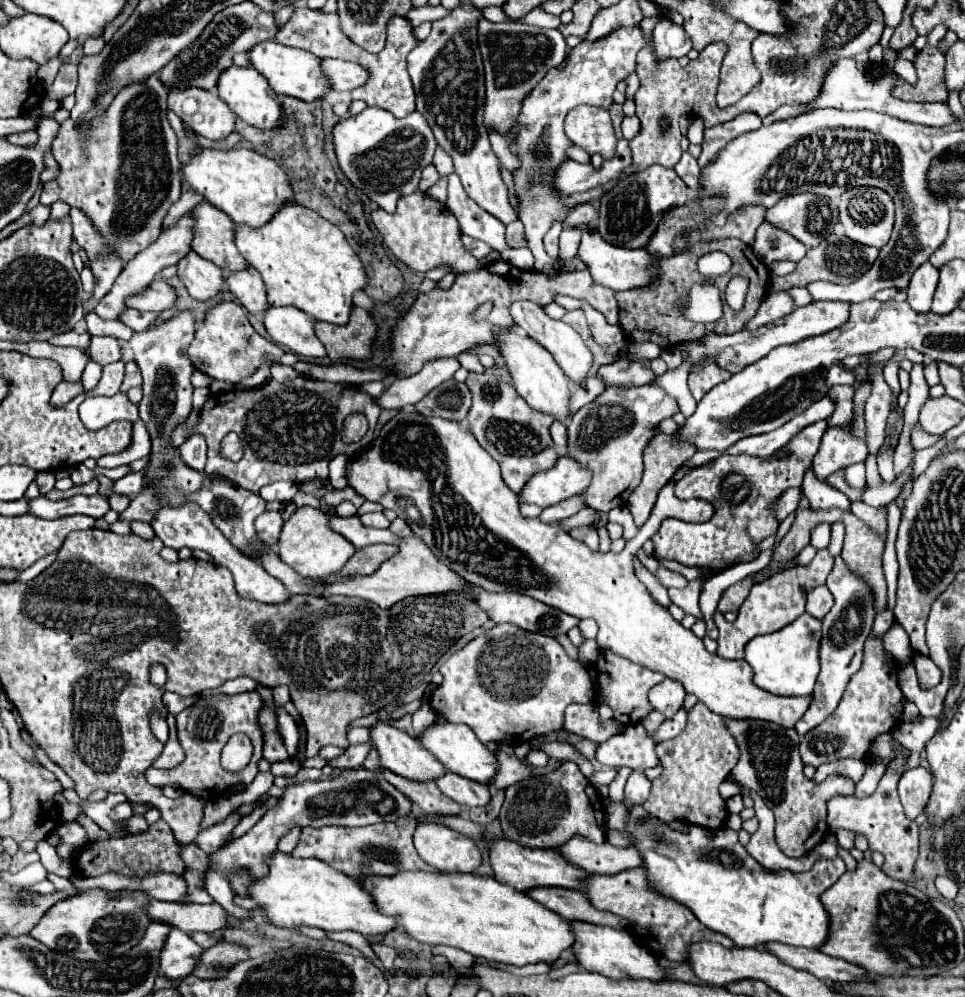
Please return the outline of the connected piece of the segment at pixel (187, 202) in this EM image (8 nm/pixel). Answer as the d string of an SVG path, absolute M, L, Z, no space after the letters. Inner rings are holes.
M182 181L182 193L180 199L172 205L170 213L166 215L164 219L164 225L162 225L162 231L166 231L168 227L172 227L182 215L186 215L194 205L198 205L198 201L202 201L202 197L198 193L194 193L193 189L190 189L188 183Z

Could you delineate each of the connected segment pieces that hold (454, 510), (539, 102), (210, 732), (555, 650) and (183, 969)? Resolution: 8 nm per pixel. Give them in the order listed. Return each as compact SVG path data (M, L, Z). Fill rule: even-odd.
M398 411L398 415L392 417L382 429L382 433L374 439L374 445L362 451L358 459L346 463L346 479L348 485L360 495L364 495L368 501L376 501L384 505L384 509L392 509L398 517L406 519L414 535L422 539L432 549L432 553L440 561L444 561L446 567L464 577L468 583L488 593L522 593L578 619L594 619L600 627L600 649L612 651L638 665L644 665L652 671L664 673L666 677L680 681L686 693L696 695L698 701L702 701L710 711L718 715L734 719L750 717L772 721L784 727L794 727L794 723L804 715L810 705L810 697L778 697L766 693L764 689L758 689L750 681L752 669L744 659L726 660L708 653L702 639L696 637L690 629L682 627L682 623L678 623L666 607L658 605L650 591L634 575L632 557L638 553L644 541L648 541L658 531L662 519L678 517L702 523L712 517L712 505L708 501L676 499L673 480L664 485L648 521L620 553L590 553L586 545L572 539L566 531L550 523L542 523L540 519L522 517L522 513L518 511L518 497L502 481L498 463L490 457L490 453L486 453L478 445L470 429L462 427L458 421L450 421L444 417L426 417L418 411ZM412 507L416 507L420 515L410 517Z
M622 27L596 41L584 39L580 45L570 49L566 65L552 67L522 101L520 115L514 123L516 137L510 147L520 161L520 167L512 173L512 179L514 191L518 195L518 213L526 227L526 239L534 255L534 269L538 273L544 273L548 277L556 277L560 273L558 261L546 255L542 237L556 221L562 223L570 211L564 203L564 197L560 197L552 185L556 169L564 161L568 161L566 151L572 147L572 141L564 135L564 119L578 105L610 109L610 105L614 103L612 93L616 89L616 83L618 79L626 79L636 71L636 53L642 45L644 37L638 27Z
M256 691L240 695L214 695L212 705L190 705L176 715L178 721L178 741L186 753L186 759L174 769L148 769L146 779L154 787L176 785L182 791L210 801L226 793L234 785L250 785L258 773L258 761L262 759L262 731L258 725L258 711L262 707L260 695ZM234 733L246 733L254 745L252 759L246 769L232 773L220 765L220 751Z
M510 623L496 625L472 639L464 649L448 657L448 661L440 667L440 673L444 675L444 681L430 697L432 709L444 715L450 723L468 725L484 745L490 741L500 741L516 747L536 735L560 729L564 725L564 709L570 703L594 701L590 673L580 661L572 661L556 639L524 631Z
M172 929L160 949L160 973L168 979L182 979L192 973L192 967L202 953L190 935L180 929Z

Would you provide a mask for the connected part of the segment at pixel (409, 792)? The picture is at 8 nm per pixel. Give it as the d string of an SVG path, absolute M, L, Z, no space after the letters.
M380 769L378 773L398 791L406 793L406 797L410 797L428 815L456 815L460 811L458 803L442 795L434 781L412 781L392 773L390 769Z

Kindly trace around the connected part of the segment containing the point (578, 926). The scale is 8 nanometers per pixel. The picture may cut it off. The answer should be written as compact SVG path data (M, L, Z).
M572 921L570 927L574 933L572 953L586 971L596 971L612 979L632 977L632 979L660 981L662 977L666 977L664 969L656 963L654 955L644 945L640 945L628 931L620 931L614 927L598 927L584 921Z

